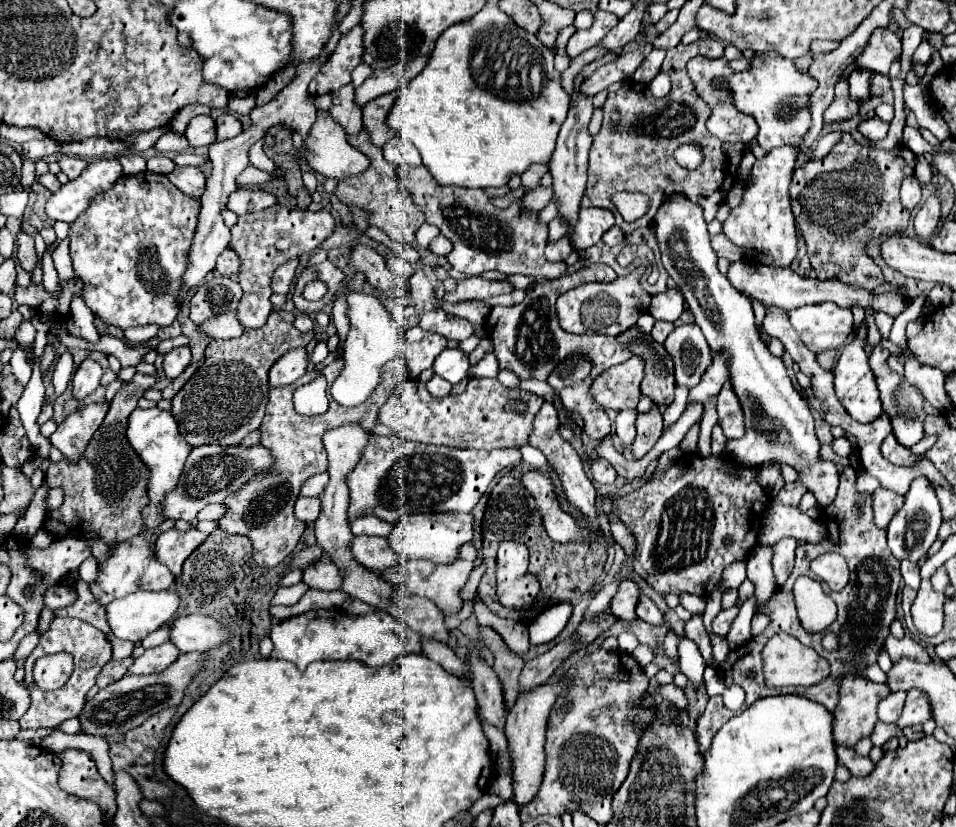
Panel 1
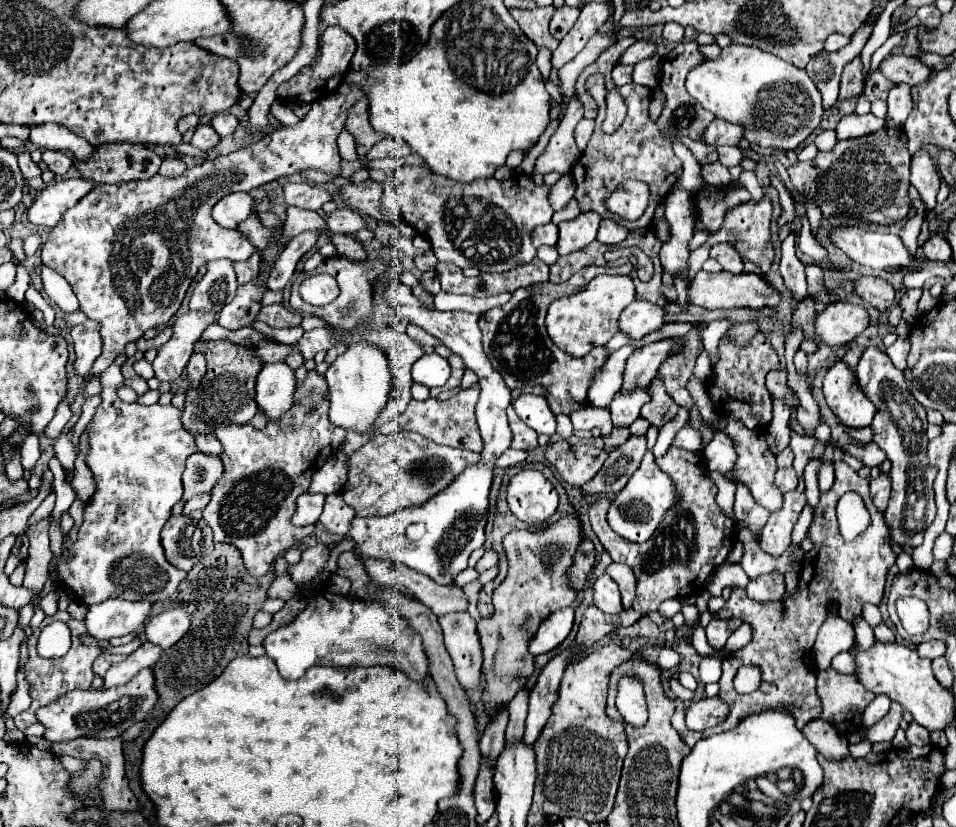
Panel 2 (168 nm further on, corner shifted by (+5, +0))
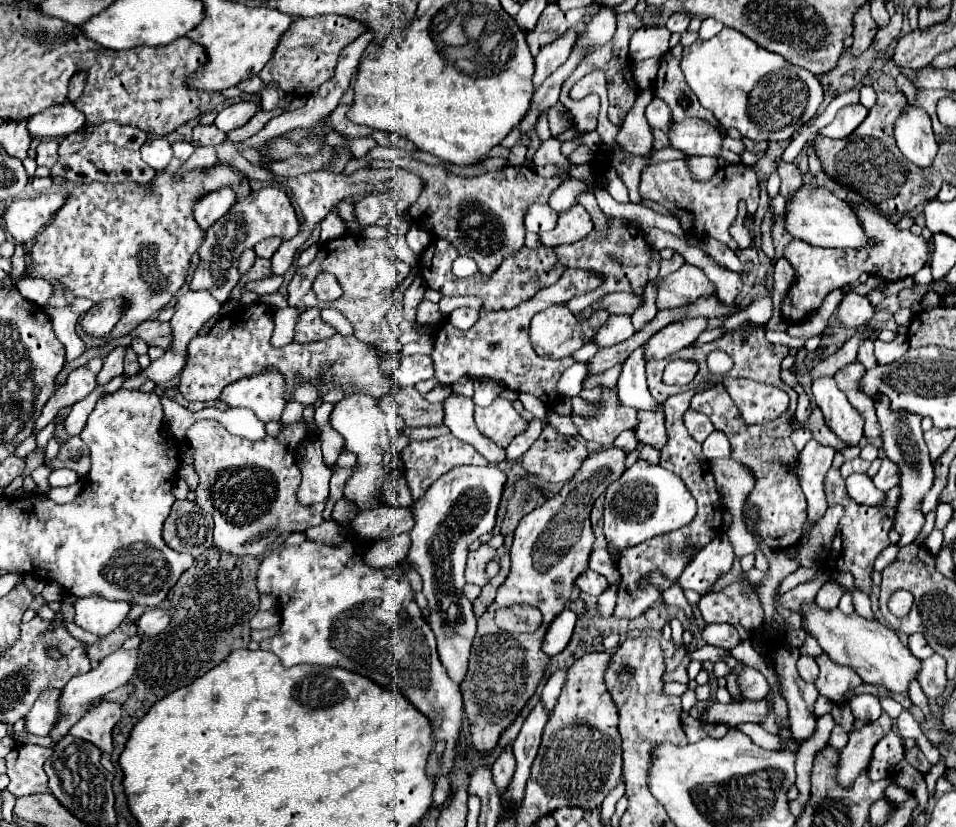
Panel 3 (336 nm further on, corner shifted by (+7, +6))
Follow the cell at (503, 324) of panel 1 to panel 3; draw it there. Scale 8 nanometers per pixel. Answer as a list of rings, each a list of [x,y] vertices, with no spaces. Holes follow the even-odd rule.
[[[569,268],[559,278],[559,282],[555,282],[553,286],[545,290],[539,290],[533,298],[521,302],[521,306],[515,306],[513,310],[497,310],[497,312],[479,310],[479,322],[467,332],[449,328],[449,324],[437,326],[437,330],[433,332],[435,350],[431,354],[435,362],[435,378],[441,384],[455,384],[461,376],[495,378],[515,392],[529,392],[541,398],[545,404],[549,404],[553,396],[557,394],[557,382],[563,370],[573,366],[575,360],[573,358],[563,358],[563,360],[541,358],[529,342],[529,322],[543,308],[549,308],[553,304],[565,304],[575,294],[587,294],[599,288],[603,282],[605,282],[605,276],[597,274],[595,270],[591,272],[591,270]]]

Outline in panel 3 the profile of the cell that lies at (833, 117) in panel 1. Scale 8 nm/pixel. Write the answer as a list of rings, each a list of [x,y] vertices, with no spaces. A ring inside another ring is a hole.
[[[865,4],[857,14],[855,14],[855,20],[853,20],[853,46],[851,46],[851,54],[853,58],[861,56],[871,44],[873,44],[873,38],[877,34],[877,24],[875,20],[871,18],[869,14],[869,4]]]

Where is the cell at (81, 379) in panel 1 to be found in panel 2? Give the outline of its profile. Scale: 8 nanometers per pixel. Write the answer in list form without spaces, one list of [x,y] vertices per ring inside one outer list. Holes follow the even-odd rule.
[[[85,320],[79,326],[71,328],[71,338],[75,342],[75,370],[77,374],[81,374],[83,378],[87,376],[87,372],[91,370],[91,364],[97,360],[97,356],[101,354],[101,334],[99,334],[99,322],[95,320]]]

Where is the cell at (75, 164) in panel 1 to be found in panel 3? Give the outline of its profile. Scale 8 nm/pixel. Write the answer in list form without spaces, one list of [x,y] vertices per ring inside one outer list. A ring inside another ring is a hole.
[[[41,140],[41,144],[37,146],[37,164],[51,168],[57,162],[57,146],[57,140]]]

